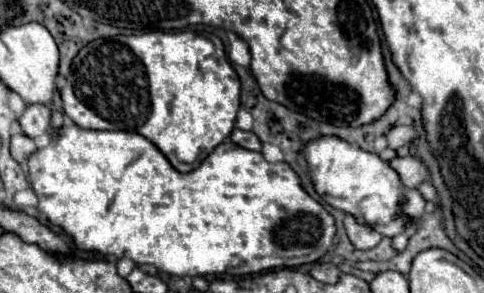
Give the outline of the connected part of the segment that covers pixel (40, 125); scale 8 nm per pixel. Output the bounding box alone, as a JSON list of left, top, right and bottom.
[19,104,51,138]

